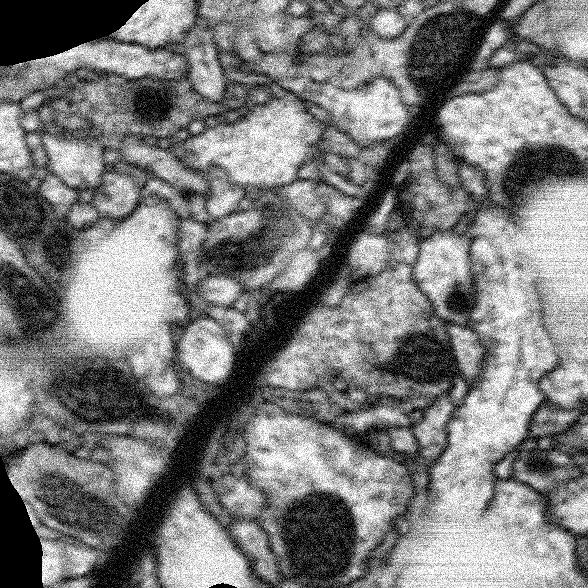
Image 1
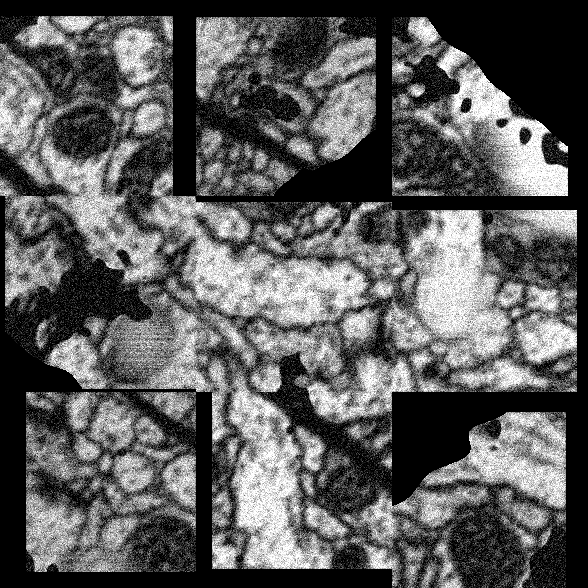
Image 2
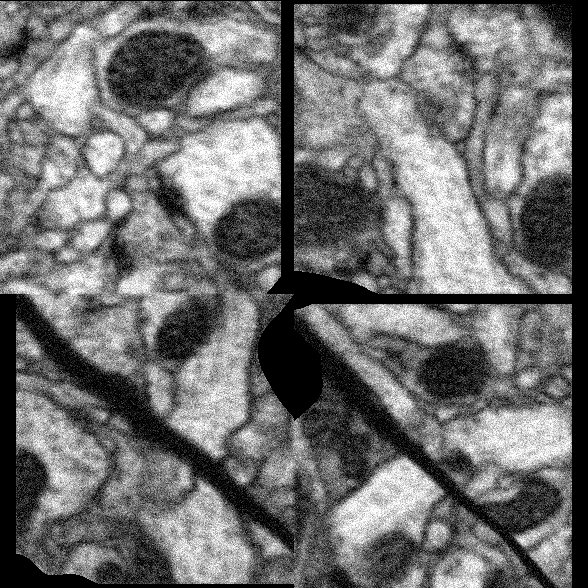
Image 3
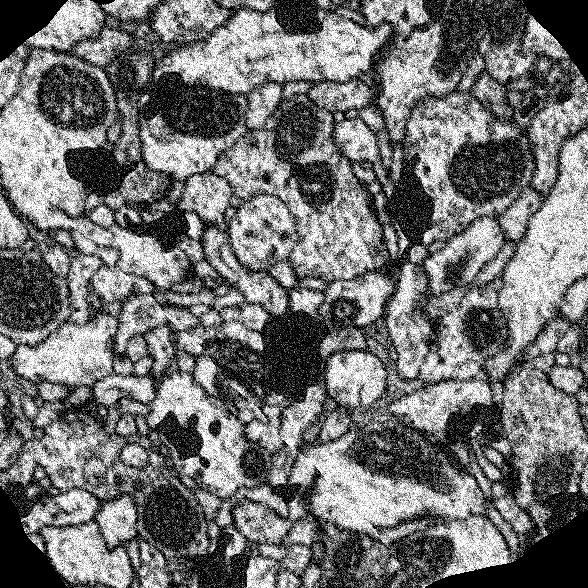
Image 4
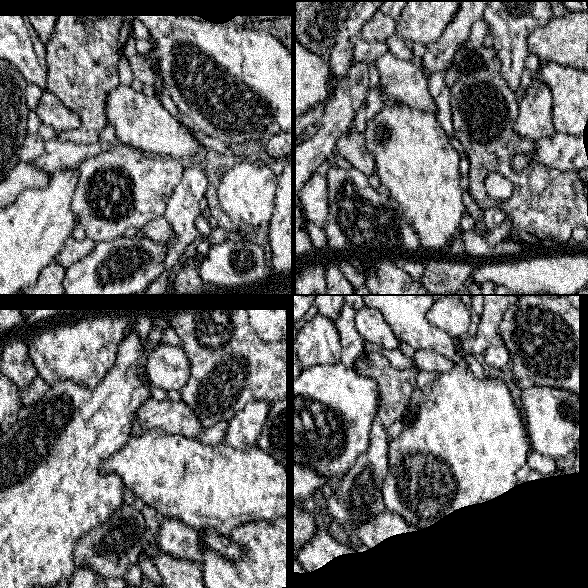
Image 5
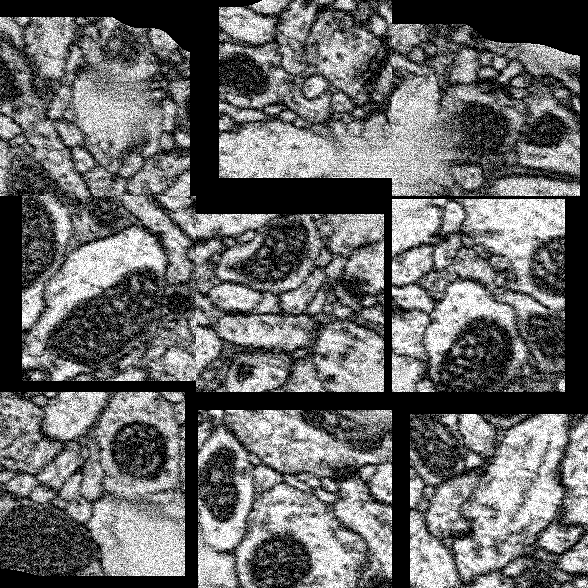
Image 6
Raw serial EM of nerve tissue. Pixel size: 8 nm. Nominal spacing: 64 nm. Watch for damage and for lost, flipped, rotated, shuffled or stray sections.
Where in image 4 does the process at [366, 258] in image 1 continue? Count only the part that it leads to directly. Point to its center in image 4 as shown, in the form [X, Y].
[208, 195]

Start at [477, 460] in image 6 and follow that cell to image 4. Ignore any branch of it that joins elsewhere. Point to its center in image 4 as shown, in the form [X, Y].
[292, 88]

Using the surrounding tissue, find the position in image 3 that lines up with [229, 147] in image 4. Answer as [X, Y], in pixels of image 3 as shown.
[144, 327]

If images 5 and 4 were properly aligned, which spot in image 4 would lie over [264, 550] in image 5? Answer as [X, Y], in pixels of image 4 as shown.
[207, 4]

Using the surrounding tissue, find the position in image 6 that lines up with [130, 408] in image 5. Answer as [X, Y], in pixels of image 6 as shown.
[423, 541]

